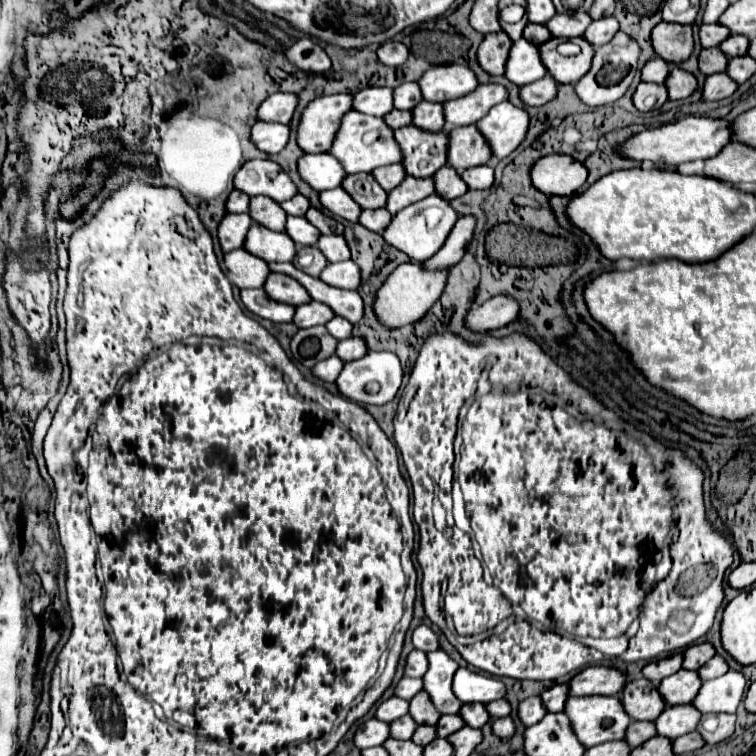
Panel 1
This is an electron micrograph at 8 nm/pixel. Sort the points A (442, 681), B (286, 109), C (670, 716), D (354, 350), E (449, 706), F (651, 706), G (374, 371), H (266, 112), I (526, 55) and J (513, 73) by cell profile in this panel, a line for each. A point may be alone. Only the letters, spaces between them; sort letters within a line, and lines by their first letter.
A E
B H
C
D
F
G
I J

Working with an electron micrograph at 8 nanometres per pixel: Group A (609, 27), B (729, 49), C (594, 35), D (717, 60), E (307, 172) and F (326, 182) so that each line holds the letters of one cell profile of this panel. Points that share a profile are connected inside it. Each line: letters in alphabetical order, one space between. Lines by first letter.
A C
B
D
E F

